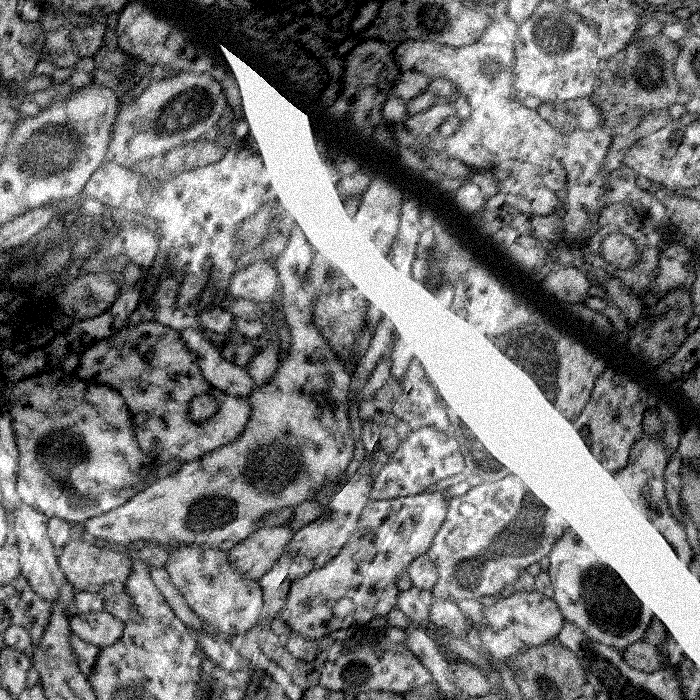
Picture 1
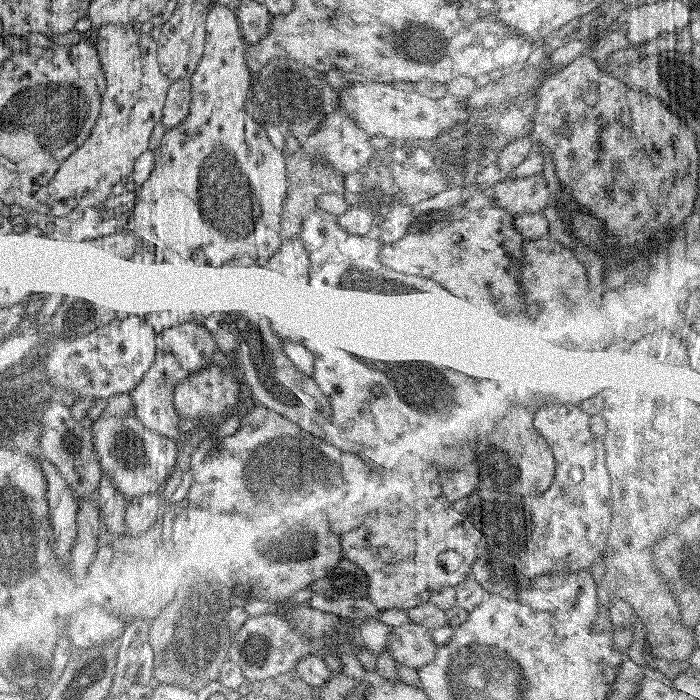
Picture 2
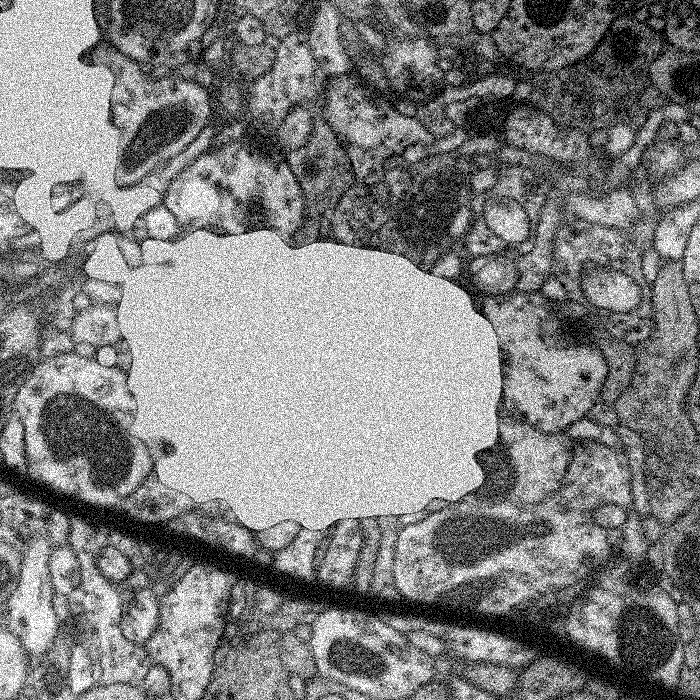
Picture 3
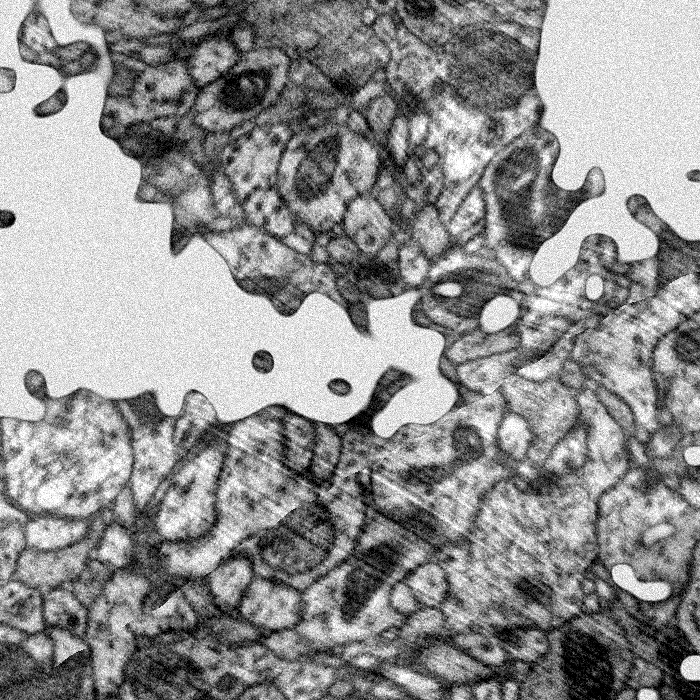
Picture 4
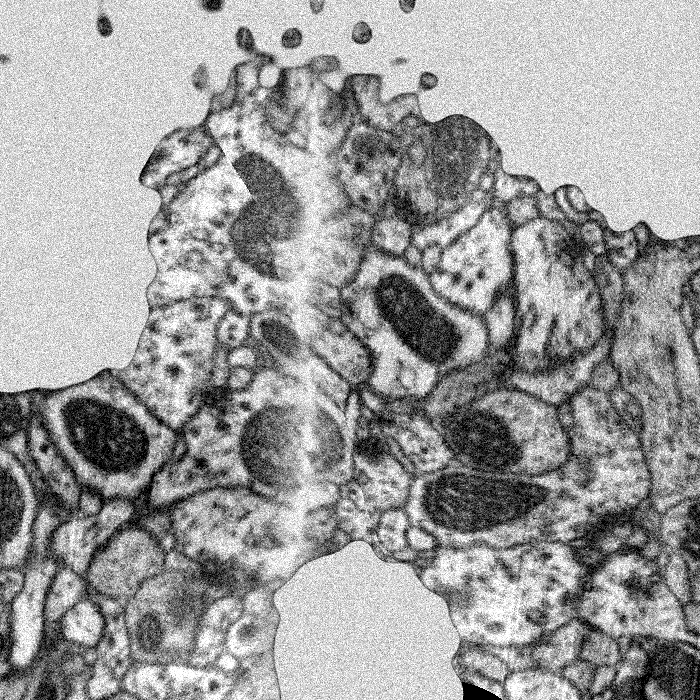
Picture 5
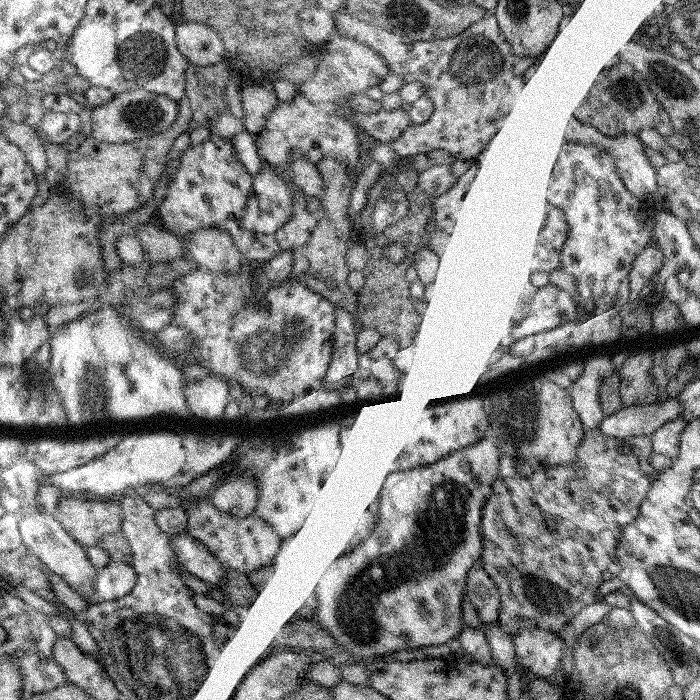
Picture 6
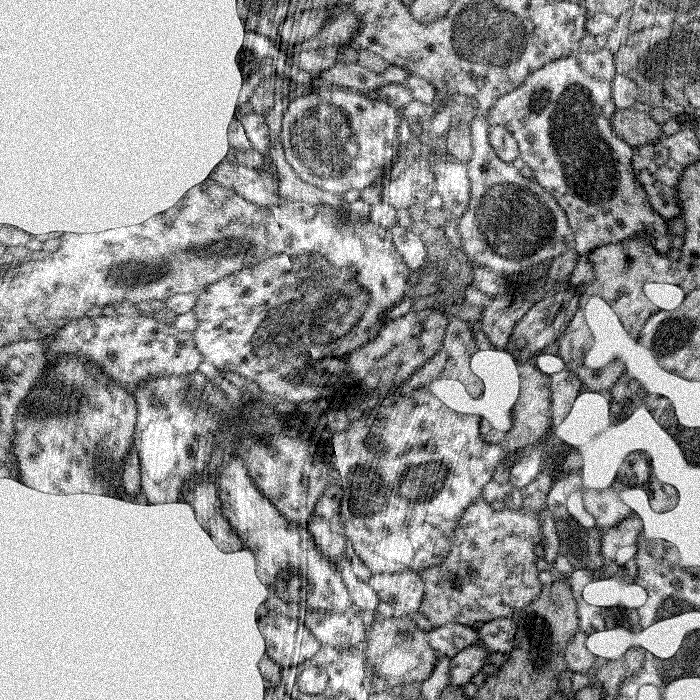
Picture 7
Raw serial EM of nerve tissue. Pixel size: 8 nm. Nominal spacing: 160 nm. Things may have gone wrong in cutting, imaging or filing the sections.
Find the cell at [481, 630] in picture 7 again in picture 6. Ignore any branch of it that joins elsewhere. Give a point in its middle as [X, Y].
[542, 652]

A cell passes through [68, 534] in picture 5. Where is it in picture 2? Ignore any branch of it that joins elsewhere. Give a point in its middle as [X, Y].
[140, 517]

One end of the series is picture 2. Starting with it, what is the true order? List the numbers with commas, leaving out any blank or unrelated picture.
2, 5, 3, 1, 6, 4, 7

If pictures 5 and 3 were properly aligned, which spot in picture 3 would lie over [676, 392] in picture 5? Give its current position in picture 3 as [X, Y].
[674, 427]

